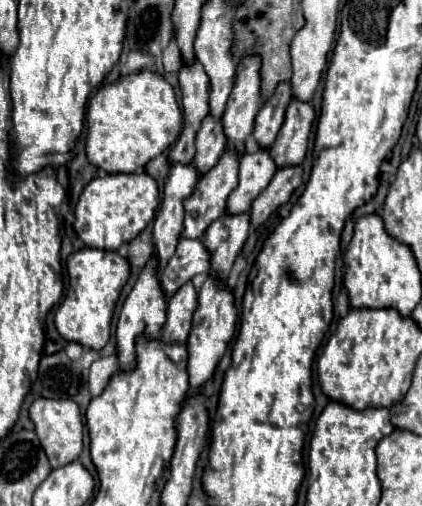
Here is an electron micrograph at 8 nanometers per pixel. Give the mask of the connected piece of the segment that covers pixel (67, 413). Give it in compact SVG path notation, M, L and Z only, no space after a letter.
M38 398L30 406L30 418L36 424L36 434L40 438L42 448L46 450L46 456L50 460L52 468L66 466L74 462L82 452L82 416L78 410L78 404L74 400L52 400L52 398Z

